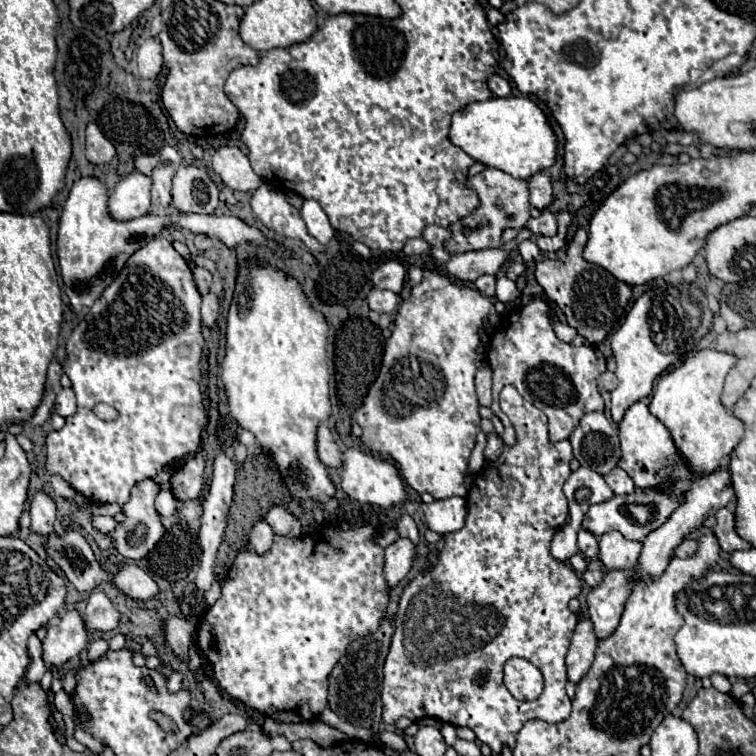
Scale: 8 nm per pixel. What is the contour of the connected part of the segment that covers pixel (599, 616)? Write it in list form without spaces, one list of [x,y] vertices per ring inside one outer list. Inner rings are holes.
[[[635,569],[605,571],[603,581],[587,593],[589,619],[597,641],[609,637],[621,619],[623,607],[635,585]]]

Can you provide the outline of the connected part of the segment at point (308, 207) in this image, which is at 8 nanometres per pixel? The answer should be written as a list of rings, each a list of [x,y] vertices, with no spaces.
[[[307,199],[303,209],[301,209],[301,217],[307,225],[307,231],[311,237],[315,237],[319,243],[329,243],[335,235],[325,211],[321,209],[321,205],[313,199]]]

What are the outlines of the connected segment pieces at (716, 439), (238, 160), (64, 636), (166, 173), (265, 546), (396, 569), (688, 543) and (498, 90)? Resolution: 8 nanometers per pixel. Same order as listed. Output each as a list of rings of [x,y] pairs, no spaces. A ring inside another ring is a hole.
[[[715,347],[701,349],[677,369],[661,375],[651,395],[649,411],[669,427],[677,449],[695,475],[713,473],[723,467],[743,437],[743,423],[721,403],[725,377],[735,363],[737,357],[733,353],[717,351]]]
[[[219,147],[211,165],[223,183],[235,191],[255,191],[263,183],[239,147]]]
[[[71,609],[57,625],[47,627],[43,641],[43,661],[47,665],[63,665],[77,657],[89,643],[89,629],[79,611]]]
[[[161,165],[153,171],[153,187],[151,187],[151,195],[153,195],[153,203],[161,205],[161,207],[169,207],[173,203],[171,199],[171,179],[175,175],[175,167],[171,165]]]
[[[265,521],[255,523],[251,535],[249,535],[249,551],[253,551],[255,555],[265,555],[273,545],[273,531]]]
[[[397,539],[395,543],[385,547],[385,563],[383,563],[383,575],[389,587],[395,587],[397,581],[401,581],[415,557],[415,545],[409,539]]]
[[[683,539],[675,547],[675,557],[691,557],[697,551],[697,541],[695,539]]]
[[[491,75],[487,83],[489,83],[489,89],[493,91],[493,95],[497,95],[497,97],[509,97],[511,95],[511,83],[505,77]]]

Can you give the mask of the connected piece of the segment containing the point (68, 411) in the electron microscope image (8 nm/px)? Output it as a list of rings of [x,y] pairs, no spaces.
[[[63,389],[59,395],[57,395],[57,401],[55,401],[55,411],[61,415],[61,417],[69,417],[73,415],[77,409],[75,405],[75,393],[73,389]]]

